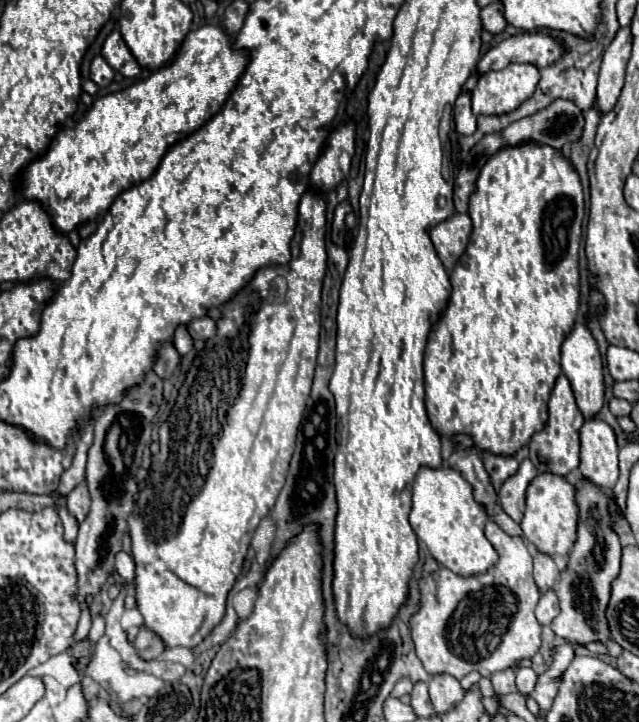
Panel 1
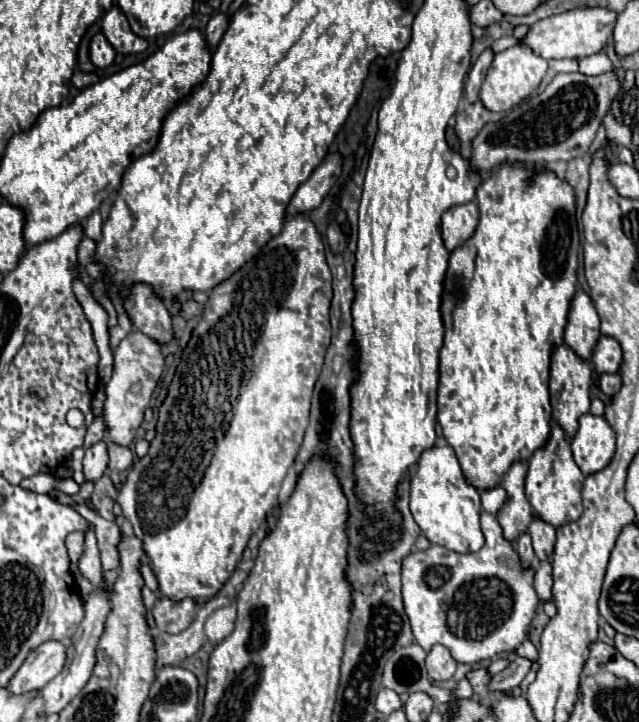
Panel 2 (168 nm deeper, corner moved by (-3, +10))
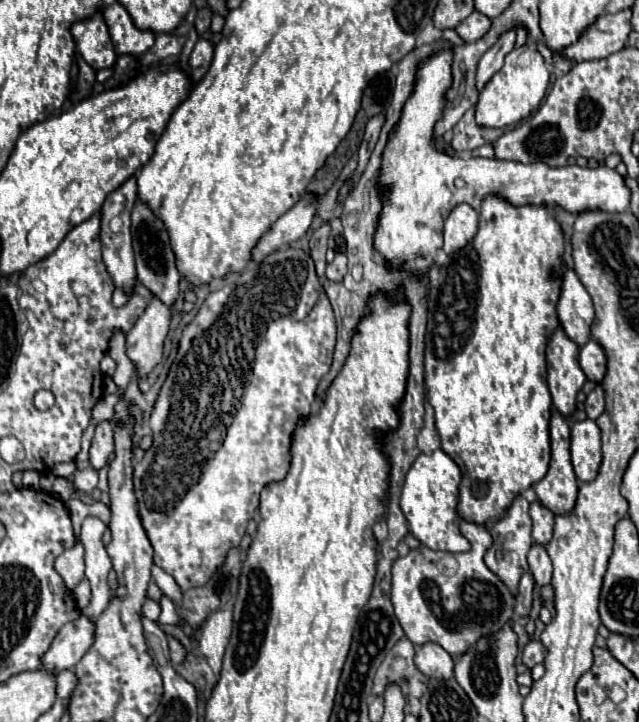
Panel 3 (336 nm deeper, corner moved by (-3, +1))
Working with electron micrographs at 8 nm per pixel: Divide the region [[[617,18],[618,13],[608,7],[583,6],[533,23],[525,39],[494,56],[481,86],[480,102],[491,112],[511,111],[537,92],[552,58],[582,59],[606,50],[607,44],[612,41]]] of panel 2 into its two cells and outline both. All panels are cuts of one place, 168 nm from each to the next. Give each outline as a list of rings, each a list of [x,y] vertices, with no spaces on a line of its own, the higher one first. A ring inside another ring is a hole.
[[[583,6],[574,8],[533,23],[527,37],[519,42],[530,46],[535,54],[545,58],[547,61],[552,58],[582,59],[585,56],[591,56],[606,50],[607,44],[612,41],[617,18],[618,13],[608,7]]]
[[[518,43],[494,56],[480,91],[480,102],[491,112],[506,113],[537,92],[546,76],[548,61],[533,52],[530,46]]]

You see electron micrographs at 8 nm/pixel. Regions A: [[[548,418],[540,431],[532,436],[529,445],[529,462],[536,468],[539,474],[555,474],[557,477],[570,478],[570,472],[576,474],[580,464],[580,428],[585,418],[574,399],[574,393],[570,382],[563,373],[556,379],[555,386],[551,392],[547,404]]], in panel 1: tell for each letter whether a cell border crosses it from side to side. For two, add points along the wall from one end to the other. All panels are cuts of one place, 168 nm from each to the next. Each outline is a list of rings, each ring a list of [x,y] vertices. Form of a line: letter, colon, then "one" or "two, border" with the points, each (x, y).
A: one

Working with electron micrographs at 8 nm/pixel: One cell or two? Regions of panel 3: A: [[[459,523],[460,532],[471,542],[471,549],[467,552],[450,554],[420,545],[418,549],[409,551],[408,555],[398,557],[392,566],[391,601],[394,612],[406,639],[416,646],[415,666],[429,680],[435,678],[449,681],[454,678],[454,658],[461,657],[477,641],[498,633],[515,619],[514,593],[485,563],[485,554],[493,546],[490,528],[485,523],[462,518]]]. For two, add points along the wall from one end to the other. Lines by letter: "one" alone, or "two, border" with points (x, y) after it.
A: two, border (416, 647), (425, 642), (434, 642), (442, 646), (454, 657)

